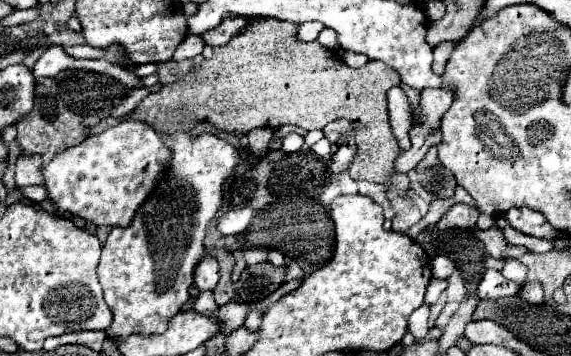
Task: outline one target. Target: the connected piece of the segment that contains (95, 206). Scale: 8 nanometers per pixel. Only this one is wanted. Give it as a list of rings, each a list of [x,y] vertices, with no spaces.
[[[120,121],[118,125],[108,127],[98,135],[86,137],[86,141],[82,141],[80,145],[68,147],[64,153],[58,153],[48,165],[42,165],[44,189],[60,215],[80,217],[94,223],[96,227],[128,227],[132,223],[132,217],[136,215],[136,209],[140,209],[140,205],[156,191],[156,187],[164,179],[164,173],[170,165],[170,155],[172,151],[168,149],[160,133],[152,129],[152,125],[142,121]]]

